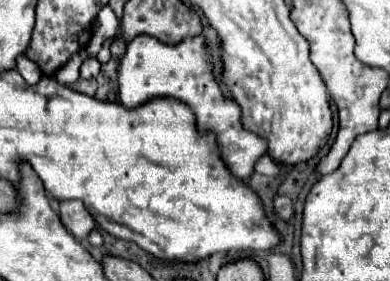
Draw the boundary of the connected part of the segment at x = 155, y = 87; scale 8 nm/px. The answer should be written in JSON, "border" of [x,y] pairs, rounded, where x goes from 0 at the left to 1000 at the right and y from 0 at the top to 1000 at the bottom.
{"border":[[[387,125],[346,132],[336,153],[326,153],[321,196],[305,210],[300,288],[305,352],[321,381],[351,381],[397,338],[438,338],[490,374],[495,402],[505,409],[505,452],[515,466],[546,466],[582,594],[613,637],[638,637],[659,566],[685,544],[685,502],[669,480],[623,459],[618,381],[597,352],[572,345],[572,324],[546,267],[541,196],[521,125],[479,132],[449,160],[423,160]]]}

